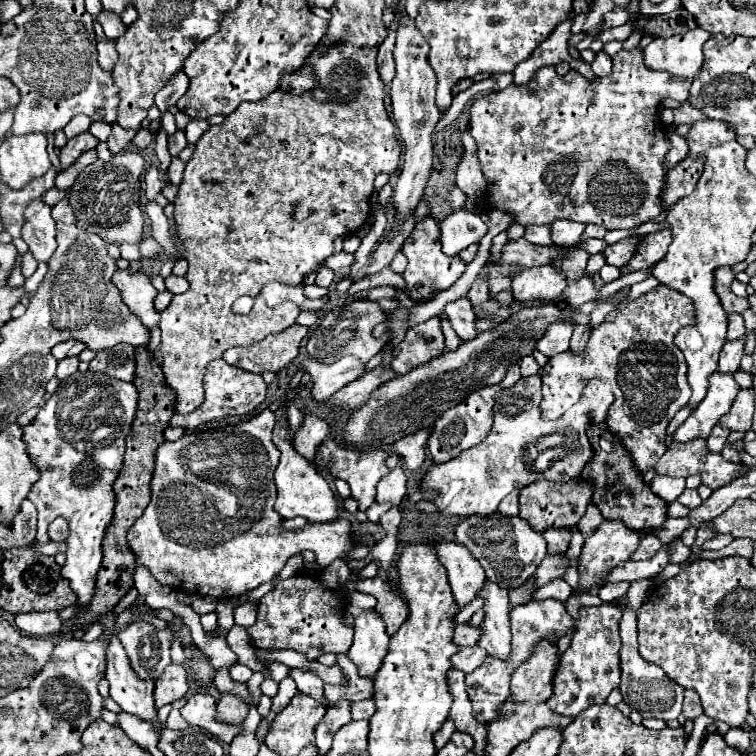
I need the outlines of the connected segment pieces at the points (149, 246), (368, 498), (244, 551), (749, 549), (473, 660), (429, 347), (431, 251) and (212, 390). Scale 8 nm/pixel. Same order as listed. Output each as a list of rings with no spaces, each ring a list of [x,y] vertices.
[[[151,237],[144,239],[139,244],[141,256],[144,259],[153,258],[163,252],[158,243]]]
[[[331,426],[331,436],[327,436],[327,440],[323,440],[323,444],[319,446],[319,452],[315,454],[315,466],[319,470],[327,470],[333,478],[337,480],[345,480],[351,488],[351,496],[357,500],[359,510],[365,512],[373,502],[375,502],[375,488],[379,484],[379,480],[389,472],[385,460],[389,458],[389,454],[385,450],[355,450],[349,448],[347,444],[339,444],[337,442],[337,432]]]
[[[267,408],[237,426],[187,434],[177,442],[163,442],[159,446],[151,480],[151,504],[127,532],[137,562],[145,566],[159,584],[199,596],[231,598],[269,582],[271,576],[277,576],[283,570],[293,554],[311,550],[315,552],[317,562],[325,568],[355,546],[351,538],[351,522],[345,518],[333,520],[331,524],[307,524],[297,530],[283,528],[283,518],[273,510],[277,494],[273,472],[279,462],[279,450],[271,442],[273,426],[275,414]]]
[[[749,538],[734,539],[727,547],[718,551],[702,551],[697,559],[718,560],[729,556],[741,556],[750,559],[753,555],[753,541]]]
[[[471,646],[471,648],[461,648],[461,650],[451,658],[451,662],[453,662],[453,666],[459,668],[461,672],[469,674],[469,672],[473,672],[475,668],[479,668],[485,658],[487,658],[487,652],[483,652],[483,648]]]
[[[435,316],[415,328],[409,328],[403,342],[393,348],[391,368],[397,374],[407,374],[413,368],[443,354],[445,338],[441,332],[441,320]]]
[[[425,216],[423,220],[419,220],[415,224],[413,232],[407,236],[407,240],[403,244],[403,254],[409,260],[403,278],[407,282],[409,296],[415,298],[415,300],[429,300],[437,292],[447,290],[465,272],[465,262],[459,256],[447,256],[447,254],[443,254],[441,244],[439,244],[439,224],[431,216]]]
[[[221,358],[213,360],[207,366],[207,372],[205,372],[205,378],[203,378],[203,388],[205,388],[205,402],[191,414],[185,414],[185,416],[175,414],[169,422],[169,426],[181,426],[185,430],[195,430],[205,422],[219,420],[219,418],[225,418],[225,416],[247,416],[255,408],[259,408],[259,404],[265,400],[265,392],[267,392],[267,384],[263,382],[263,378],[259,374],[243,372],[241,368],[229,366]]]

